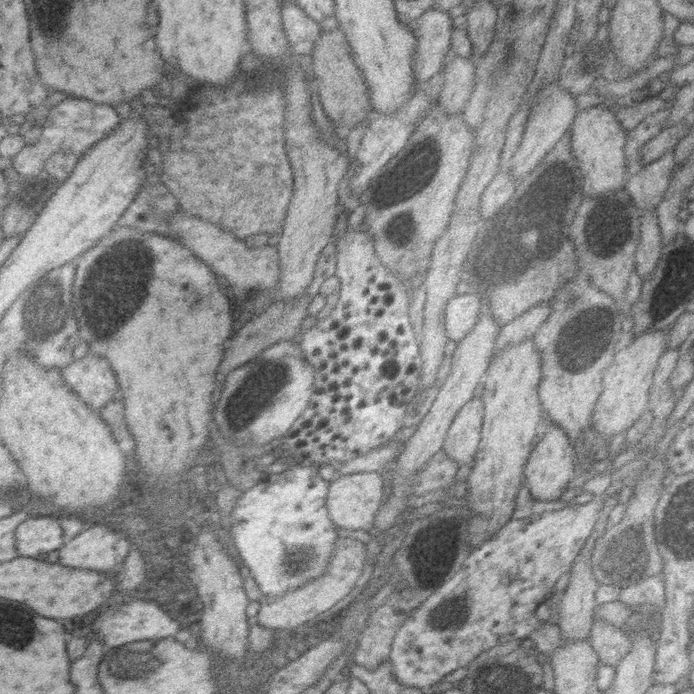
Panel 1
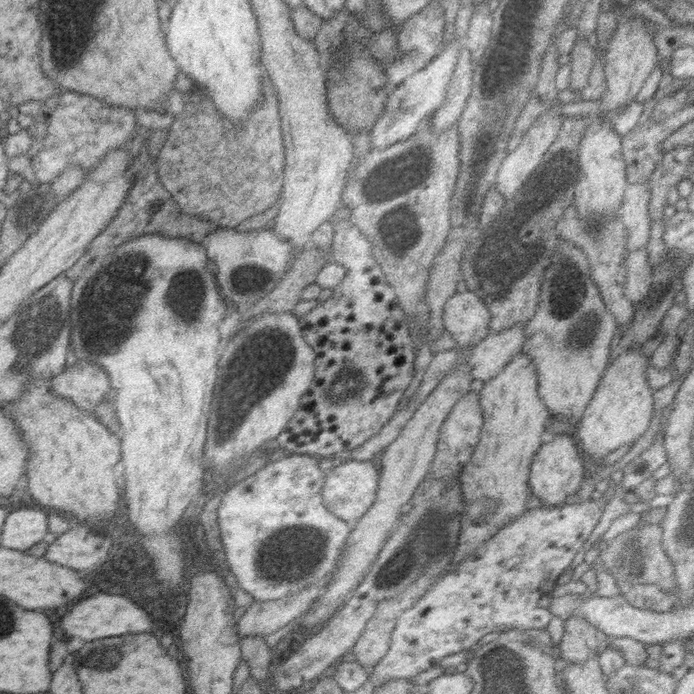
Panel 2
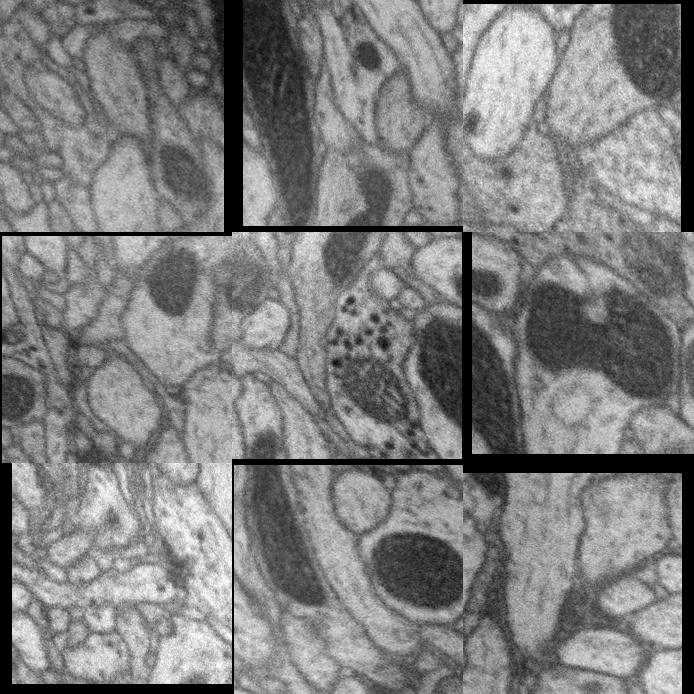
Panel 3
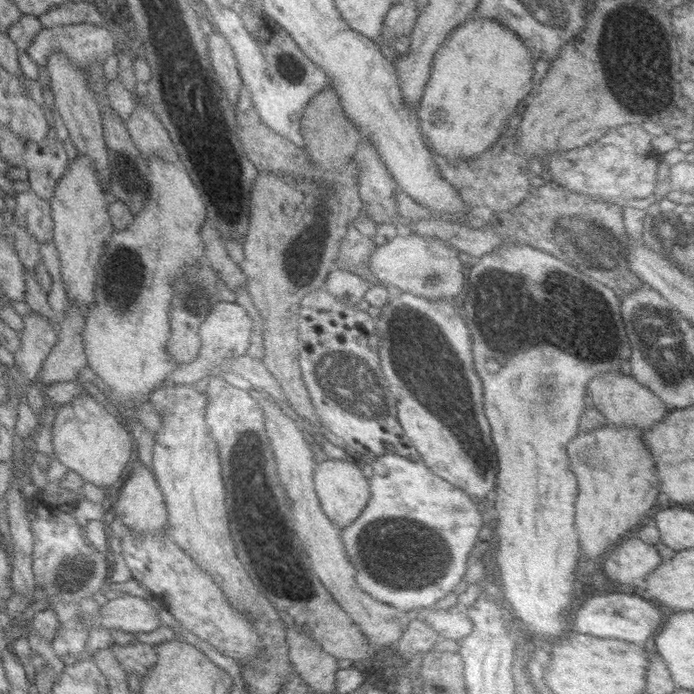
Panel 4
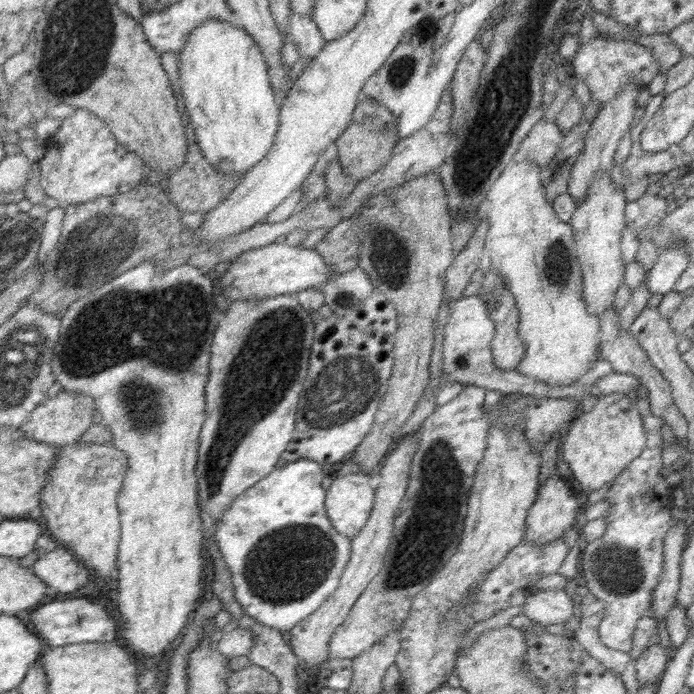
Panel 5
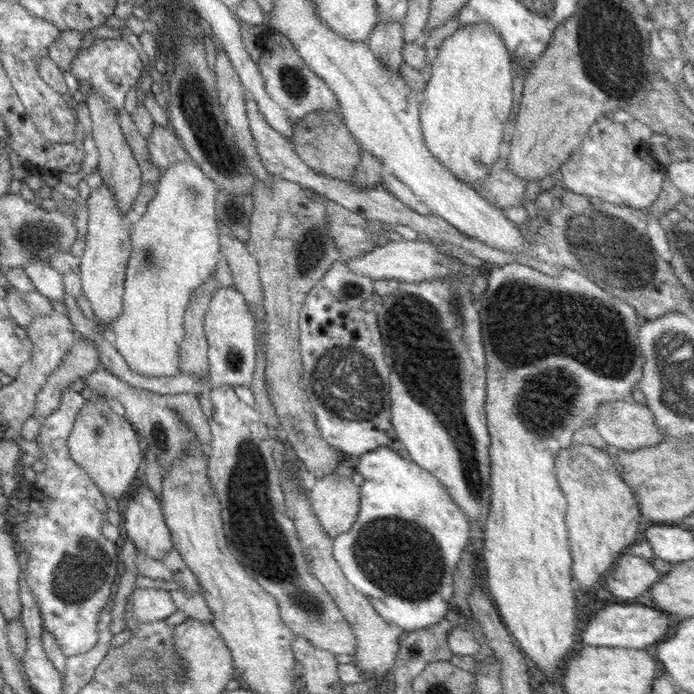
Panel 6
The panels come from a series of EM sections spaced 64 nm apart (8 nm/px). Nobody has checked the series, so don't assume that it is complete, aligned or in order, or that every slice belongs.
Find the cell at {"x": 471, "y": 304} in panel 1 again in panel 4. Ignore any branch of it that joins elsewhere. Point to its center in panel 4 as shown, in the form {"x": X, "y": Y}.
{"x": 226, "y": 332}

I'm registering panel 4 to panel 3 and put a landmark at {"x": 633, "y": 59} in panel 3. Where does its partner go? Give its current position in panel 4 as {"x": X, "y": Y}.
{"x": 625, "y": 84}

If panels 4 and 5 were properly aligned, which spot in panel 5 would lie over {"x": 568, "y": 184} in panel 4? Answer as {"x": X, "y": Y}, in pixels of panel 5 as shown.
{"x": 126, "y": 181}

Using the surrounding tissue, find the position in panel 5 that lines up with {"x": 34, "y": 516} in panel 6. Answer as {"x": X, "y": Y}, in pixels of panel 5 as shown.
{"x": 670, "y": 514}

